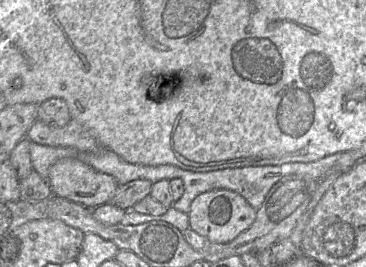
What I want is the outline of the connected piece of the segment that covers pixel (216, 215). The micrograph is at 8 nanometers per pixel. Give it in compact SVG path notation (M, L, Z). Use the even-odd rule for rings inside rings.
M211 190L198 195L191 203L189 228L208 238L213 244L228 243L248 229L255 220L256 210L239 193L228 190Z

